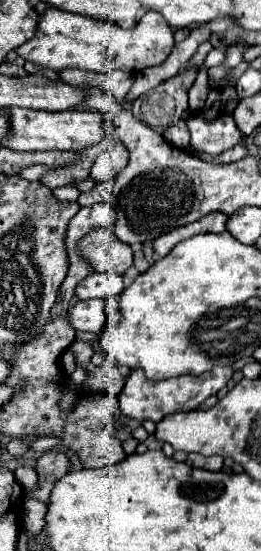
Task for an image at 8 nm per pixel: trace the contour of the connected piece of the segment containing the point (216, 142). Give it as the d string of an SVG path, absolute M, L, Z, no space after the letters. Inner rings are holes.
M197 111L187 119L187 127L191 133L191 147L207 155L219 155L245 139L233 115L227 113L219 113L215 119L207 121L203 113Z

